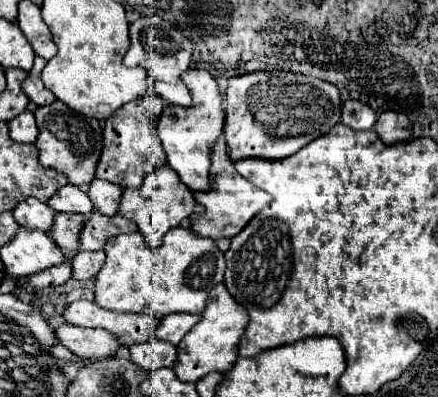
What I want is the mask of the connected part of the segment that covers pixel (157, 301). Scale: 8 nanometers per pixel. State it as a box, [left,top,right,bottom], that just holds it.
[95,227,225,317]

